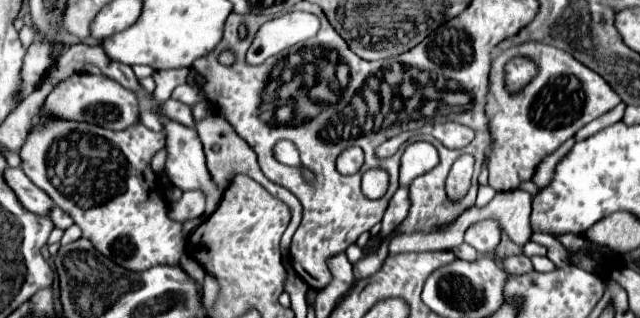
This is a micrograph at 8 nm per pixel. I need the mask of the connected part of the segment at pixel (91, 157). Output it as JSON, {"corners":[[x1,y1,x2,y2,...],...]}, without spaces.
{"corners":[[55,119,55,121,45,121,45,125,39,123,39,125,29,133,25,145,23,145,21,151,19,151,19,157,21,157,21,167,23,167,25,175,27,175,39,189,43,189,43,191,53,199,55,205,59,205,65,213,69,213,69,215,73,217,73,221,75,221,75,223,81,227,81,231,83,231,83,237,89,239,97,251,101,251,105,257,117,261,117,265,121,265,121,267,125,267,125,269,131,269,131,271,145,271,145,269,149,269,151,265,177,265,179,257,183,255,183,225,181,225,181,223,175,223,175,221,171,221,171,219,167,217,167,201,163,199,163,189,161,189,161,185,159,185,159,181,157,181,157,175,149,169,151,157,153,157,159,149,163,149,163,147,165,147,165,133,151,131,151,129,147,129,147,127,141,125,141,123,137,123,133,129,127,129,127,131,125,131,125,129,123,129,123,131,111,131,111,129,95,127,95,125,89,125,89,123,59,121,59,119]]}

